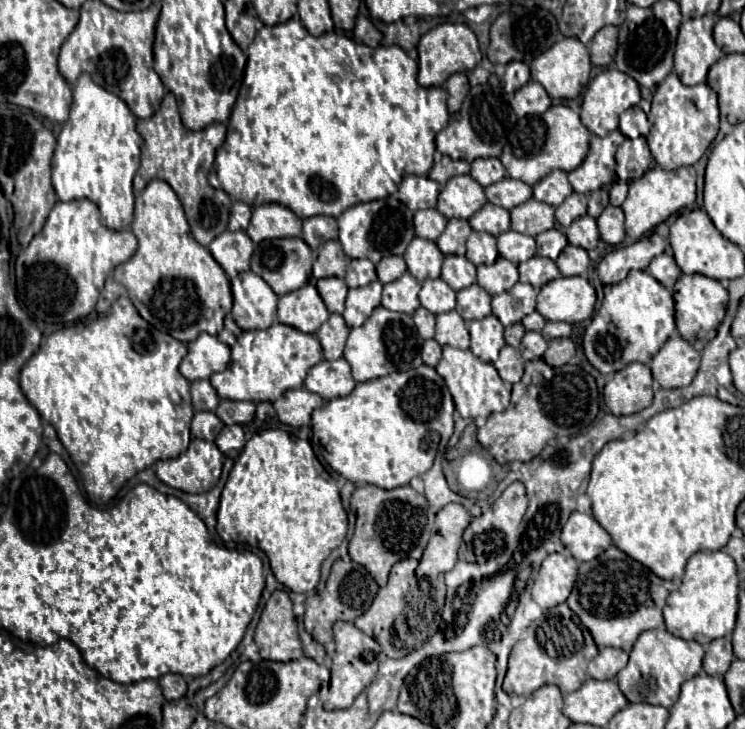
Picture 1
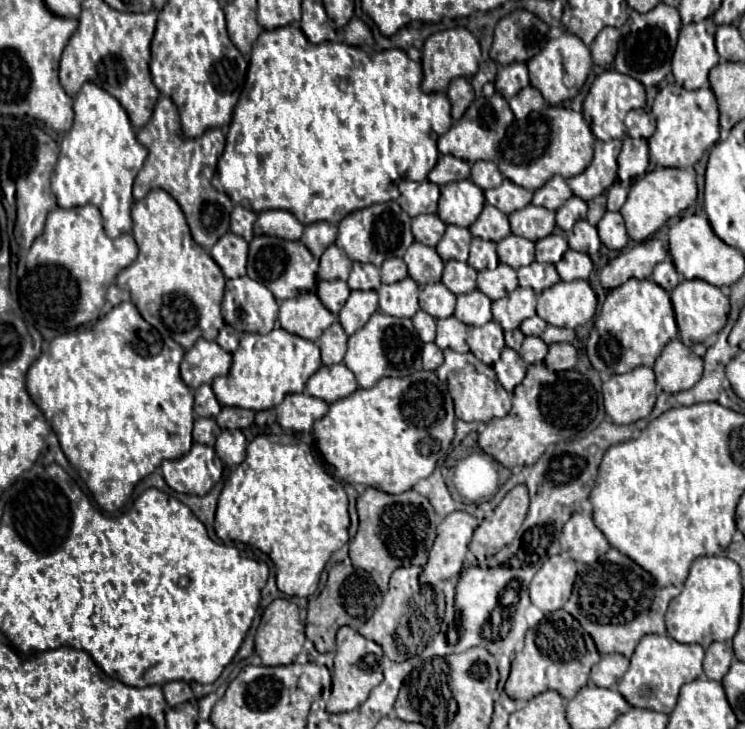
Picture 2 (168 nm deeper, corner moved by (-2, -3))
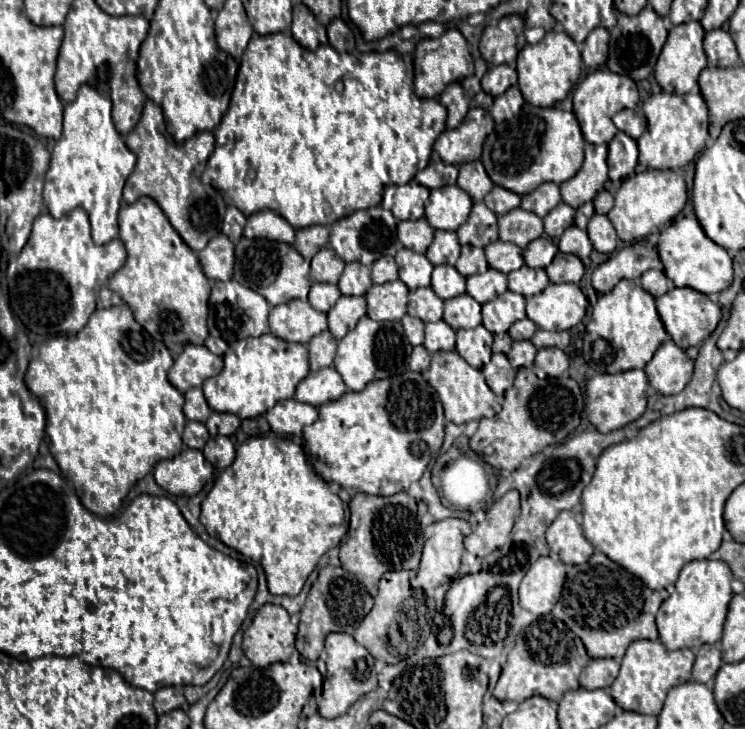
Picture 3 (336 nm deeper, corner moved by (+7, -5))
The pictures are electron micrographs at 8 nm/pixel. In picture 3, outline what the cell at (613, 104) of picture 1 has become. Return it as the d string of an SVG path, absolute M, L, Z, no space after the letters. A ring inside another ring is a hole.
M608 68L598 69L596 72L588 74L576 85L572 93L573 111L580 122L586 142L608 144L614 138L614 134L618 132L612 122L612 116L624 108L636 108L638 98L640 98L638 88L636 88L634 80L630 80L628 76L614 74Z

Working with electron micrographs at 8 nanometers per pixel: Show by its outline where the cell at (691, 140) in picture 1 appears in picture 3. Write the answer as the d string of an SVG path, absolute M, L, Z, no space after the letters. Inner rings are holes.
M660 92L652 94L646 102L643 102L642 110L648 120L648 130L636 140L640 150L638 162L642 166L660 170L682 168L688 162L692 162L698 152L704 150L708 138L708 110L702 100L692 102L686 96Z

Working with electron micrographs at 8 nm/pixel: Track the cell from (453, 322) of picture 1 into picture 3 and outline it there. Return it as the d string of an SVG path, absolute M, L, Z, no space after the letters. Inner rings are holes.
M430 322L426 324L426 340L424 348L428 352L438 352L438 350L454 350L456 348L456 332L444 322Z

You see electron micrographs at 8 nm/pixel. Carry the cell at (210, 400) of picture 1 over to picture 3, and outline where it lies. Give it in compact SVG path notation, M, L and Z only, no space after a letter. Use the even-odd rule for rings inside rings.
M190 388L186 394L186 404L184 404L184 414L188 420L198 420L198 422L206 422L208 416L212 414L202 388Z

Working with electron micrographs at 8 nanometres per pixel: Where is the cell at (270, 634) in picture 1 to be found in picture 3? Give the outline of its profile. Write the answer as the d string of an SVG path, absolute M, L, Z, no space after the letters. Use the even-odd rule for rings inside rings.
M264 604L256 618L252 620L250 628L244 632L244 644L242 650L246 658L256 666L256 668L266 668L276 662L288 662L288 658L294 652L294 638L296 638L296 626L290 622L288 612L282 606L276 604Z

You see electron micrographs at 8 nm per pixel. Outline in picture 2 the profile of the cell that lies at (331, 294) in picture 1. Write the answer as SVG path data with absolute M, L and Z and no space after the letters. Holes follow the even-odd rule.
M335 280L335 282L319 282L317 288L317 296L323 302L323 306L327 310L331 310L333 314L339 314L339 310L343 308L343 302L349 298L351 290L347 286L347 282L343 280Z

